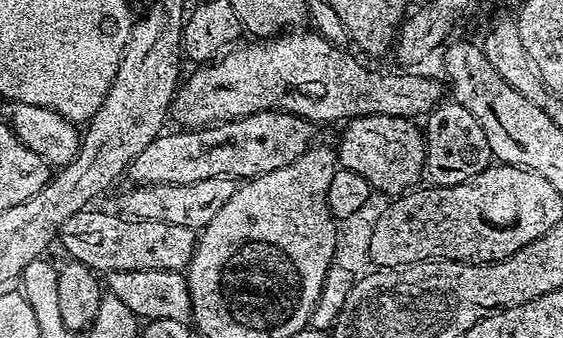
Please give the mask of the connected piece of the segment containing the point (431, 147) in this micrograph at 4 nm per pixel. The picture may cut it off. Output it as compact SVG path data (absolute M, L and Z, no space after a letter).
M443 100L434 105L426 115L424 162L423 169L430 185L452 186L469 180L486 166L492 165L493 155L489 148L489 140L485 140L485 132L481 124L477 124L477 116L469 112L454 100Z

